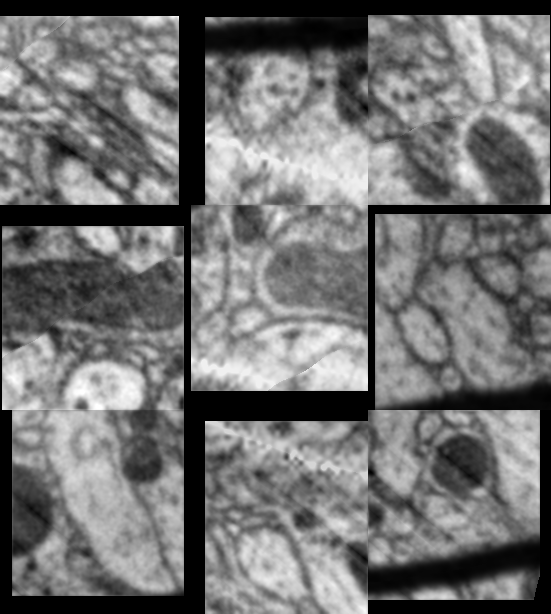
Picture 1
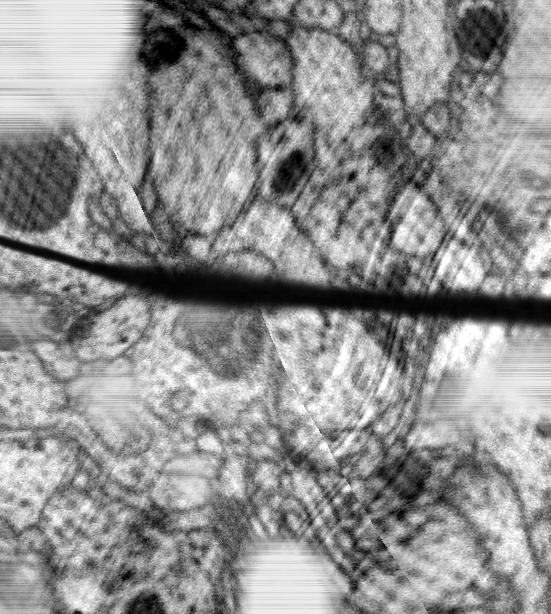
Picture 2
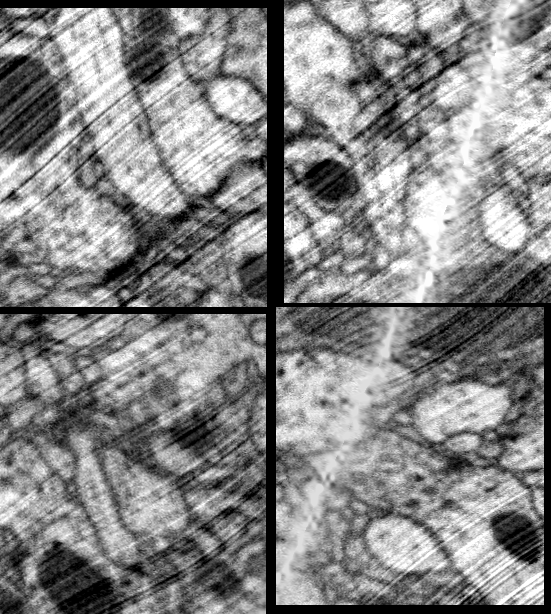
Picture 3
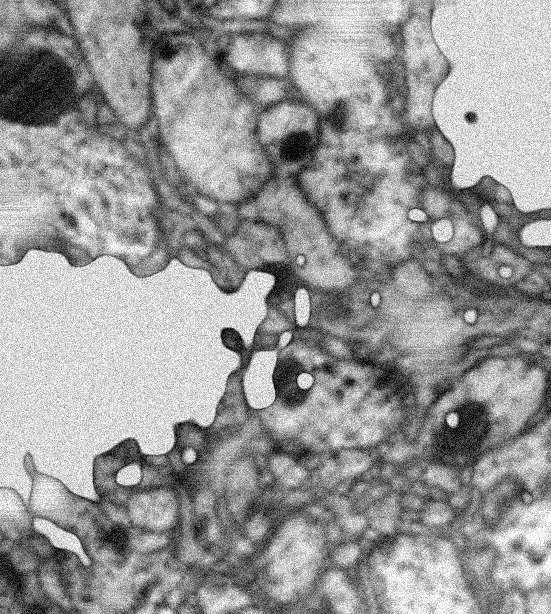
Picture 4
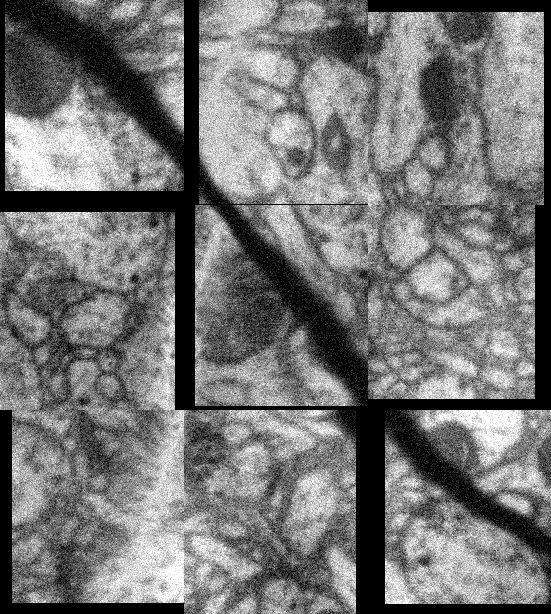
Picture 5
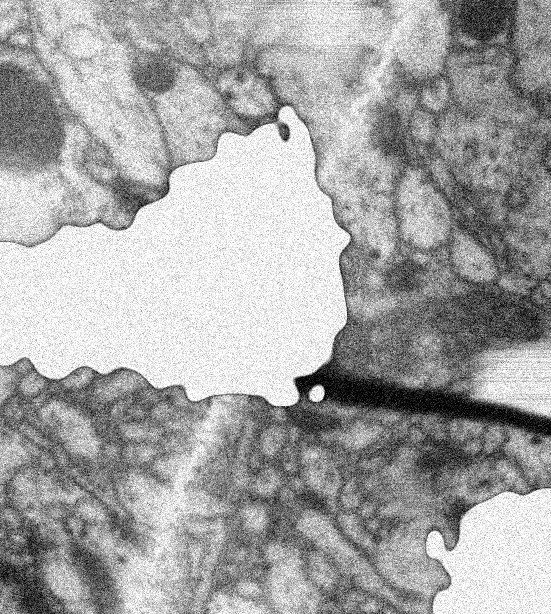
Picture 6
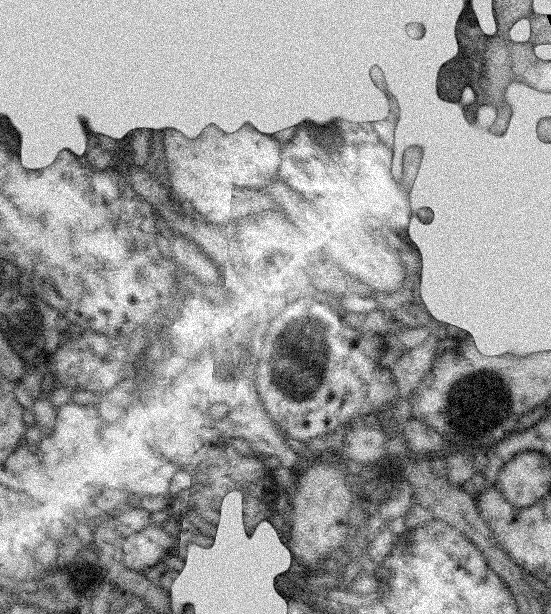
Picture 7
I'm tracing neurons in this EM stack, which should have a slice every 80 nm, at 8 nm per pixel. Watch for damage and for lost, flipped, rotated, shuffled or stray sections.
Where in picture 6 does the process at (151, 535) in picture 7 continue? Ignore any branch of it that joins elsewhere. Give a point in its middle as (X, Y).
(146, 501)

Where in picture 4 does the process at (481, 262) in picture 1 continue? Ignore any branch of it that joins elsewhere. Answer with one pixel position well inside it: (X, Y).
(306, 5)

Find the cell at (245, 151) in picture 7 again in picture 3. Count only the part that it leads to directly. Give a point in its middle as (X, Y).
(196, 146)

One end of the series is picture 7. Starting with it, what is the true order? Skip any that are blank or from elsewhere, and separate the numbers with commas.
7, 5, 4, 2, 6, 1, 3

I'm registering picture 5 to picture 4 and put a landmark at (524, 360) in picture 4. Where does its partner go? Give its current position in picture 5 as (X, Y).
(461, 384)

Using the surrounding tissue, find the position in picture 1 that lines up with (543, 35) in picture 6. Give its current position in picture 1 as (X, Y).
(518, 491)

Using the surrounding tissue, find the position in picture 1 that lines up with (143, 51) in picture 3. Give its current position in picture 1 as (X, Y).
(136, 447)

